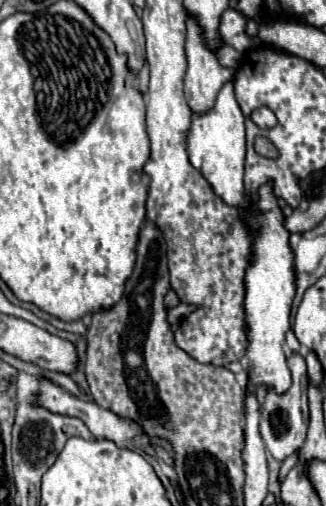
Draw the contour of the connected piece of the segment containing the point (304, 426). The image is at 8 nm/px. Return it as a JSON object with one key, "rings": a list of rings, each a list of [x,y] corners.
{"rings":[[[290,353],[288,355],[288,369],[292,373],[292,385],[286,393],[278,395],[274,389],[268,389],[268,395],[262,401],[260,407],[260,435],[264,439],[266,449],[272,453],[274,459],[284,461],[288,455],[298,451],[304,441],[306,441],[306,431],[308,431],[308,375],[306,375],[306,365],[304,357],[300,353]]]}

